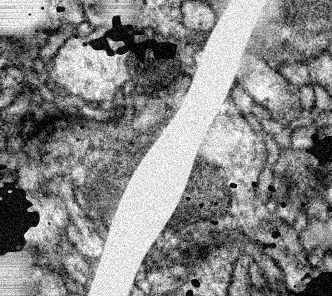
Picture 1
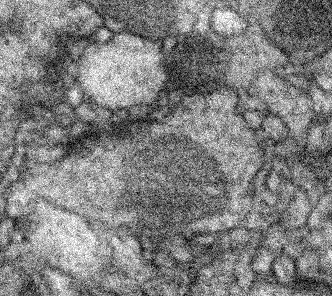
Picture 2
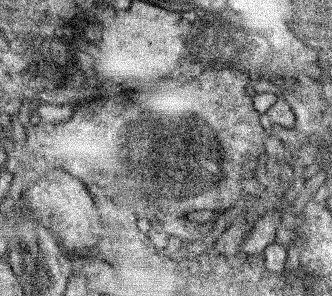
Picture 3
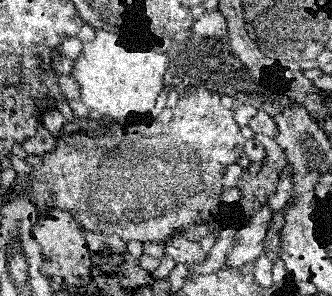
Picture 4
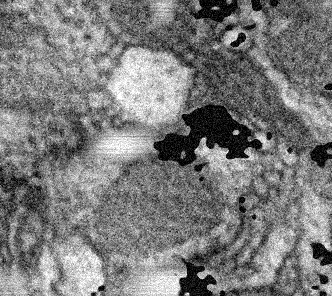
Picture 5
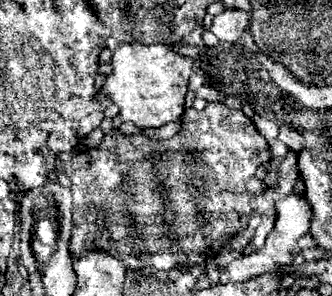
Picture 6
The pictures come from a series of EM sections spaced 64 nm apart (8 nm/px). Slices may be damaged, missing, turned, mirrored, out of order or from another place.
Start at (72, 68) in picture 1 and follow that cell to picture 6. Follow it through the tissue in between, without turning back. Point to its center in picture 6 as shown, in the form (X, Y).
(150, 84)

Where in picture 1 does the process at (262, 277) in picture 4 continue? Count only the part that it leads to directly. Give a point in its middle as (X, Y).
(209, 268)

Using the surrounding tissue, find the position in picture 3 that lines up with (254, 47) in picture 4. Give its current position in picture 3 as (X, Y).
(284, 28)

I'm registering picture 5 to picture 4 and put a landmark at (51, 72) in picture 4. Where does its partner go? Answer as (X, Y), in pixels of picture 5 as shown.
(77, 89)

